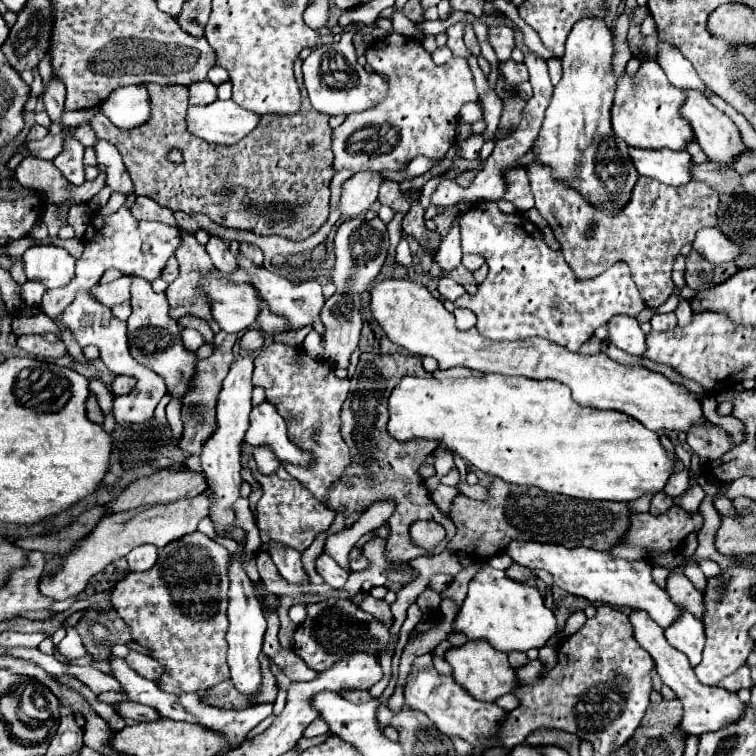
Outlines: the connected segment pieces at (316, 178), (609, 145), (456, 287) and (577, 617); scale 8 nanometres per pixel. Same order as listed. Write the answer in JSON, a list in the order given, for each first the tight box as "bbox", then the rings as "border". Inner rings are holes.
[{"bbox":[91,59,335,241],"border":[[[301,59],[295,61],[295,77],[301,89],[301,109],[295,115],[263,115],[259,125],[237,145],[211,145],[207,141],[199,141],[197,137],[191,137],[187,130],[186,114],[188,109],[189,91],[183,85],[157,85],[149,83],[149,95],[151,95],[151,121],[147,125],[139,125],[139,129],[117,129],[109,119],[105,119],[103,113],[97,113],[91,119],[91,125],[97,133],[97,137],[107,139],[113,143],[119,153],[123,155],[123,163],[137,187],[137,195],[145,195],[153,199],[155,203],[169,207],[173,211],[183,211],[187,215],[203,213],[217,225],[229,227],[229,229],[245,229],[253,231],[257,235],[283,235],[293,241],[303,241],[309,235],[313,235],[329,217],[329,185],[335,175],[333,169],[333,151],[331,151],[331,133],[329,117],[319,113],[309,105],[309,97],[303,85],[301,77]],[[169,149],[181,149],[185,161],[181,165],[173,165],[167,159]],[[233,183],[231,197],[221,195],[223,185]]]},{"bbox":[531,17,639,213],"border":[[[595,17],[581,19],[567,37],[565,55],[561,57],[563,77],[553,91],[551,105],[545,111],[543,127],[531,151],[535,153],[537,163],[547,165],[551,169],[555,181],[563,181],[567,187],[577,189],[585,199],[593,201],[595,207],[605,207],[609,209],[609,213],[617,213],[619,209],[623,209],[623,205],[627,205],[627,201],[631,201],[631,189],[635,187],[639,173],[631,161],[629,147],[623,141],[619,141],[619,137],[615,137],[611,129],[611,105],[617,83],[611,73],[611,59],[613,59],[613,41],[605,21]]]},{"bbox":[437,277,465,301],"border":[[[447,277],[439,279],[439,287],[437,287],[437,291],[439,291],[441,297],[447,299],[447,301],[455,301],[457,297],[461,297],[461,295],[465,293],[465,289],[463,289],[459,283],[455,283],[453,279],[447,279]]]},{"bbox":[559,611,585,641],"border":[[[577,611],[577,613],[573,613],[569,619],[567,619],[567,623],[565,623],[565,627],[563,627],[563,631],[559,633],[559,641],[565,641],[567,637],[571,637],[573,633],[577,633],[581,627],[583,627],[583,623],[585,623],[585,613],[583,611]]]}]

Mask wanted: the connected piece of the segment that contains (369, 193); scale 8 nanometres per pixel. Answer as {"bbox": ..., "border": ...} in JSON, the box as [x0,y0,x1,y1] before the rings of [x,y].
{"bbox":[337,171,381,221],"border":[[[371,171],[355,173],[355,177],[347,179],[341,189],[341,201],[337,203],[341,211],[341,221],[365,215],[377,201],[381,181],[381,175]]]}

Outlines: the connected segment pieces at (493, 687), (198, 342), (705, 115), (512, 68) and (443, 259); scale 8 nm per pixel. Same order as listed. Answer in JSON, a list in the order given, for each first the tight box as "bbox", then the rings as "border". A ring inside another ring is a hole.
[{"bbox":[445,641,517,701],"border":[[[469,641],[463,647],[455,647],[445,653],[445,661],[453,667],[453,679],[479,701],[497,701],[501,695],[513,693],[517,685],[517,675],[510,666],[508,654],[495,651],[487,641]]]},{"bbox":[181,327,203,353],"border":[[[181,327],[181,341],[183,341],[185,349],[191,351],[191,353],[195,353],[203,345],[201,333],[195,331],[195,335],[193,335],[193,329],[185,329],[185,327]]]},{"bbox":[683,91,749,165],"border":[[[687,91],[687,101],[683,105],[683,117],[691,123],[693,131],[695,131],[695,139],[701,145],[701,149],[707,153],[707,157],[715,163],[721,165],[729,165],[733,163],[739,155],[743,155],[745,151],[749,151],[749,147],[743,143],[737,125],[723,113],[719,111],[715,105],[711,105],[711,101],[707,97],[703,97],[701,93],[695,91]]]},{"bbox":[499,59,529,87],"border":[[[513,59],[501,61],[501,63],[499,63],[499,71],[501,71],[501,77],[503,77],[511,87],[517,87],[519,83],[523,83],[523,81],[529,79],[527,67],[525,67],[523,63],[515,63]]]},{"bbox":[435,209,467,271],"border":[[[467,209],[463,211],[457,211],[455,219],[453,219],[453,225],[449,229],[449,233],[445,235],[437,255],[435,255],[435,263],[443,269],[443,271],[451,271],[453,267],[457,267],[461,263],[461,241],[459,241],[459,217],[467,213]]]}]

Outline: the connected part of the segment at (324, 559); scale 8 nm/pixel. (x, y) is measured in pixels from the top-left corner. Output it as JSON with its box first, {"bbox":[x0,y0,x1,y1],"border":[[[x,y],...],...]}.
{"bbox":[317,553,349,589],"border":[[[323,553],[323,555],[317,557],[317,573],[319,573],[319,575],[325,579],[325,583],[327,583],[329,587],[333,587],[333,589],[343,589],[347,577],[349,577],[349,573],[343,571],[343,569],[335,563],[335,559],[329,557],[327,553]]]}

